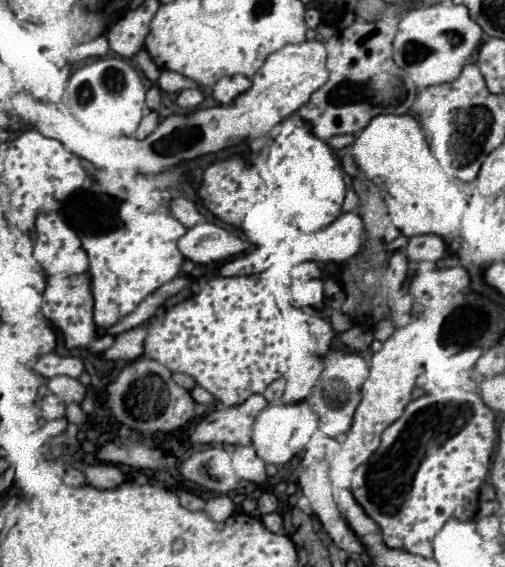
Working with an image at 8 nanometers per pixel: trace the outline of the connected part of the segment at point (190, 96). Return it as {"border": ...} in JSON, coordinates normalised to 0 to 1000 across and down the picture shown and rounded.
{"border":[[[386,155],[386,159],[362,159],[362,162],[354,162],[354,169],[350,169],[350,183],[354,183],[358,190],[366,190],[366,194],[390,190],[398,180],[402,180],[402,162],[398,162],[394,155]]]}

